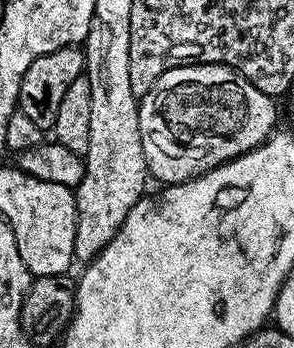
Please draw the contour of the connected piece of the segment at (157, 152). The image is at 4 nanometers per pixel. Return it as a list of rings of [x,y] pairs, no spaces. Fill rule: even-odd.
[[[220,63],[173,67],[151,85],[138,104],[147,169],[163,184],[195,179],[230,159],[261,147],[276,130],[278,107],[244,76]]]

